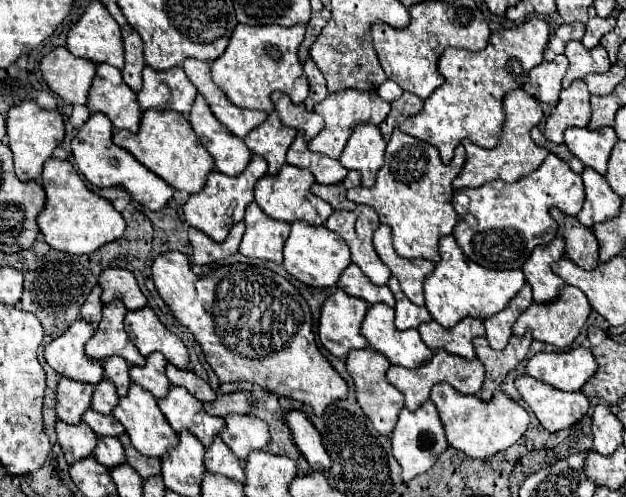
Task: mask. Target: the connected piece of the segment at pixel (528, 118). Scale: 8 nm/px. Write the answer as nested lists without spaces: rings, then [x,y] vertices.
[[[512,90],[504,96],[504,112],[506,112],[504,134],[502,134],[502,140],[498,142],[496,148],[486,150],[486,148],[480,148],[468,140],[462,142],[462,146],[466,148],[466,164],[464,164],[460,176],[452,182],[452,186],[456,190],[478,188],[478,186],[492,182],[492,180],[498,180],[498,178],[504,182],[514,182],[520,176],[534,172],[548,156],[548,152],[544,148],[536,146],[530,138],[530,130],[544,118],[540,102],[534,100],[530,94],[526,94],[524,90]]]

